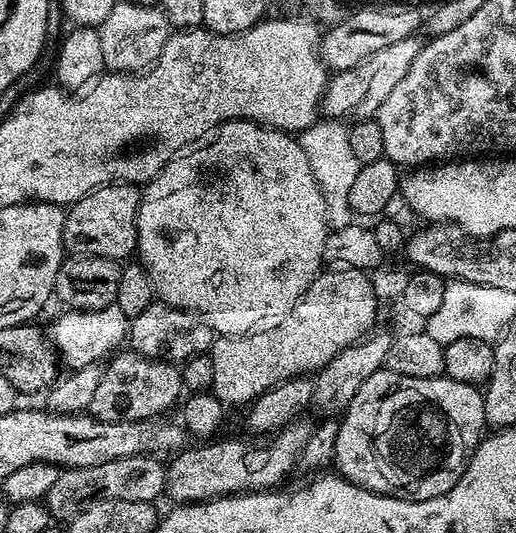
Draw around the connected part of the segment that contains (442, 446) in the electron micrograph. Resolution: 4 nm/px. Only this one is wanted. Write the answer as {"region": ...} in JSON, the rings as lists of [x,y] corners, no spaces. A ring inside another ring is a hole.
{"region":[[[382,369],[373,373],[357,389],[338,425],[333,460],[338,474],[375,495],[425,501],[449,493],[449,489],[457,485],[468,459],[484,438],[487,418],[483,391],[476,384],[446,377],[405,377],[401,373]]]}

